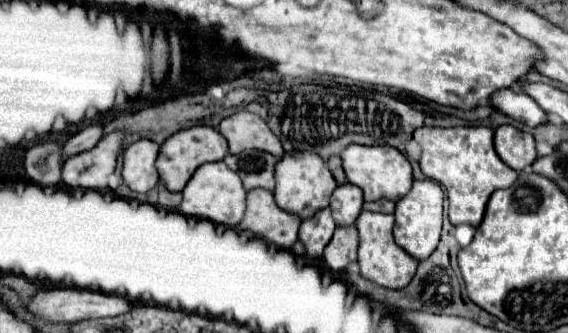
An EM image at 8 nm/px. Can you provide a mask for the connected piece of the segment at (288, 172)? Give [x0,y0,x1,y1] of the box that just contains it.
[275,153,337,219]

